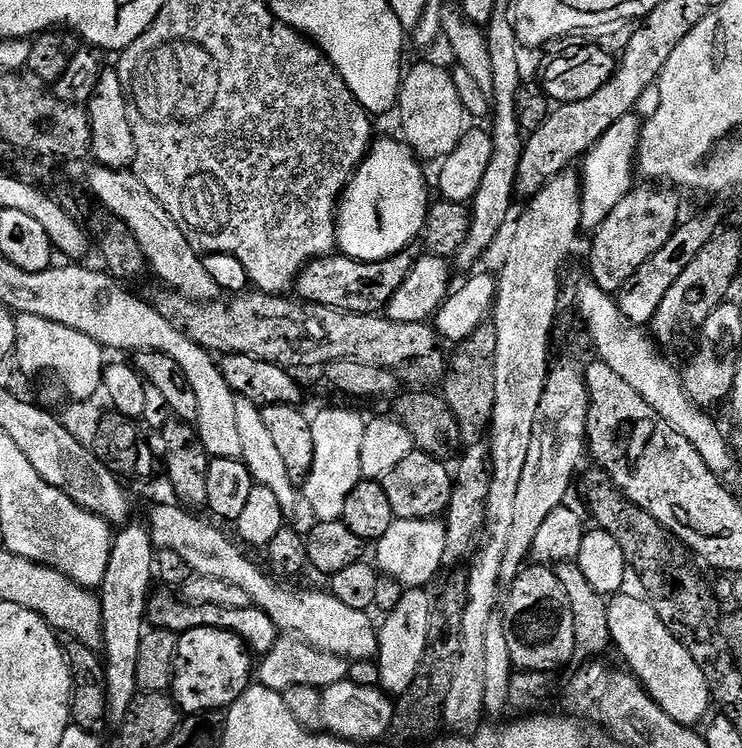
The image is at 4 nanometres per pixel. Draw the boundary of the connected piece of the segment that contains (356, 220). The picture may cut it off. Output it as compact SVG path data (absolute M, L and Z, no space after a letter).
M377 139L373 143L338 205L336 243L343 255L355 260L385 260L405 251L409 247L408 243L415 236L417 239L421 235L424 220L428 217L430 199L428 200L428 184L420 169L421 161L407 143L397 140Z

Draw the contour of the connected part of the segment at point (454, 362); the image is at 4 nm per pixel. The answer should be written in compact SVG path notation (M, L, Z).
M485 322L474 334L455 345L456 353L451 353L450 363L442 381L444 401L454 410L454 418L458 418L460 439L465 445L472 445L485 435L492 423L494 414L494 354L498 346L495 323Z

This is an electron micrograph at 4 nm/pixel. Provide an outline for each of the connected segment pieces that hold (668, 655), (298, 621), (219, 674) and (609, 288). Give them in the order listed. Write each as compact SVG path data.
M617 594L608 600L613 645L628 655L627 667L652 696L657 708L670 714L674 722L699 725L699 720L703 721L709 715L708 707L714 704L706 674L702 674L690 650L686 650L684 643L668 629L666 622L658 618L658 610L654 610L652 601L643 595L628 595Z
M171 502L162 504L155 508L150 516L148 524L149 532L152 534L152 543L159 551L175 552L181 555L190 564L195 575L220 578L232 584L239 585L246 590L252 598L255 607L262 609L276 628L286 634L296 635L299 639L307 641L308 644L326 653L333 653L348 661L371 660L379 655L379 631L377 625L373 624L368 612L353 610L350 606L343 605L334 598L329 591L310 590L308 588L292 588L286 586L283 581L269 576L250 559L218 528L208 524L206 521L196 517L193 511Z
M195 628L179 633L176 673L170 689L184 714L207 714L232 707L254 680L254 659L244 639L221 628Z
M646 185L633 187L623 196L622 201L610 212L606 222L595 229L595 238L590 250L590 276L603 292L619 293L624 284L670 240L680 224L680 200L672 192L658 192L657 187Z

